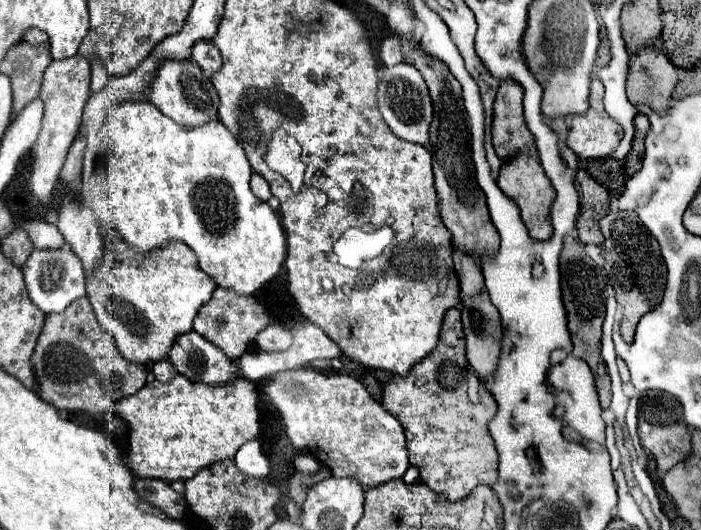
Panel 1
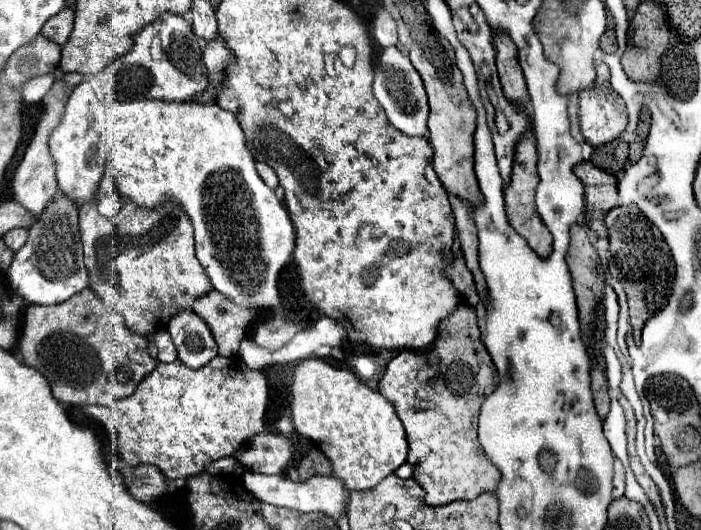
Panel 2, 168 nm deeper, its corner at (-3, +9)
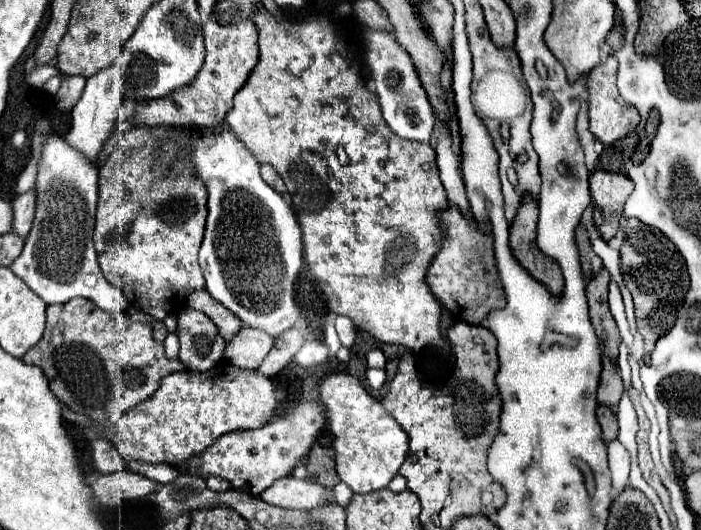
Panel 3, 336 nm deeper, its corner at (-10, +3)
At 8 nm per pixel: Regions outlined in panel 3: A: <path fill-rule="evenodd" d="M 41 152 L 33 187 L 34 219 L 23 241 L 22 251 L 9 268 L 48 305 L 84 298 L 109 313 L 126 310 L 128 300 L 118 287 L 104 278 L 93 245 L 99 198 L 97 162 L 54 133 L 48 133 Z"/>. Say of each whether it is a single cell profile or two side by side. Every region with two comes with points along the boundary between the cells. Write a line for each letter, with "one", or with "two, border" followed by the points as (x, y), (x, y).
A: one

